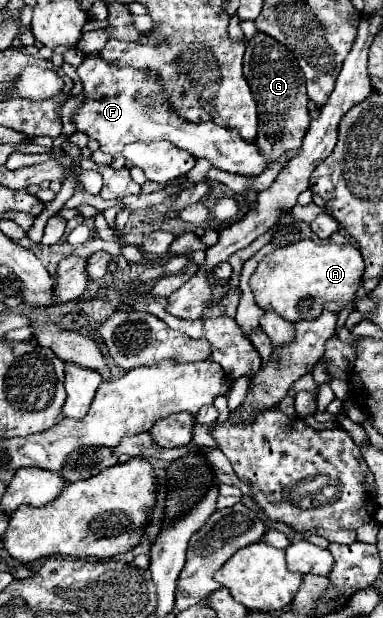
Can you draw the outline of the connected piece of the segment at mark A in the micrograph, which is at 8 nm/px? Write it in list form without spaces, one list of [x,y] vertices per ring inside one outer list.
[[[302,239],[284,247],[278,247],[270,251],[256,267],[254,275],[250,277],[250,287],[256,299],[256,305],[260,309],[272,309],[280,317],[288,319],[290,323],[296,323],[300,319],[316,319],[324,309],[340,311],[348,303],[354,303],[354,291],[358,289],[364,273],[364,261],[360,251],[354,245],[316,245],[312,239]]]

